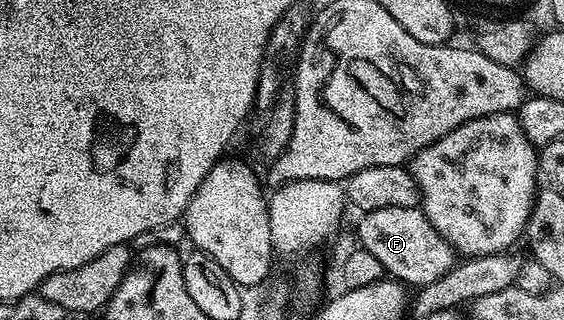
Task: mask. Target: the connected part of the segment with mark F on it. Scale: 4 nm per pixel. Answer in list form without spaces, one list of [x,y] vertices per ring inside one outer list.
[[[419,206],[413,208],[377,208],[368,210],[359,222],[358,245],[370,252],[381,263],[381,268],[392,279],[411,288],[433,284],[441,276],[453,269],[457,255],[453,247],[429,224]]]

